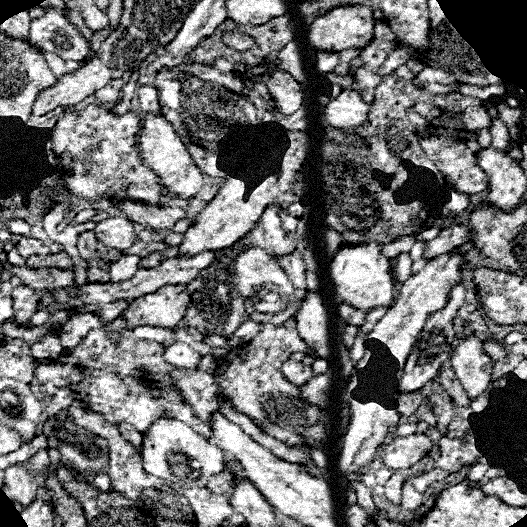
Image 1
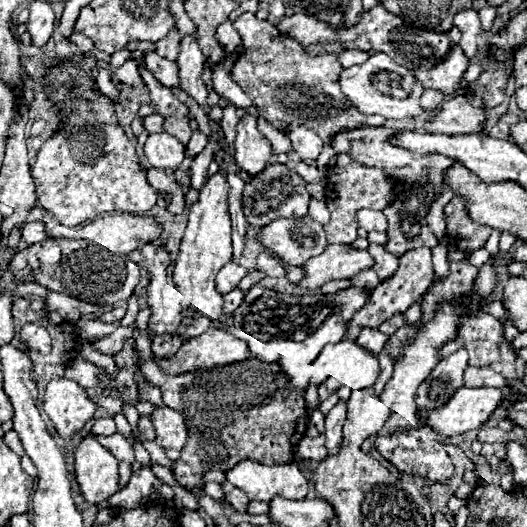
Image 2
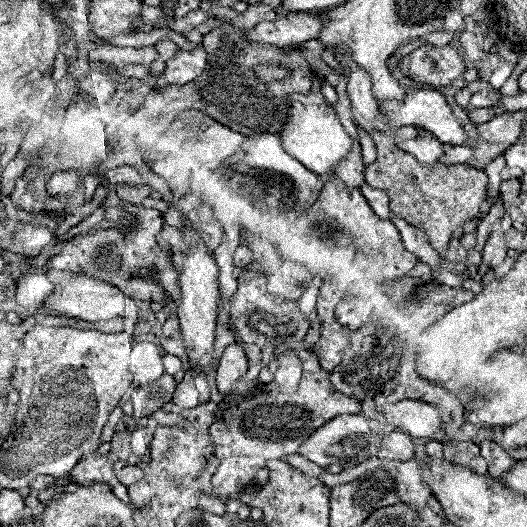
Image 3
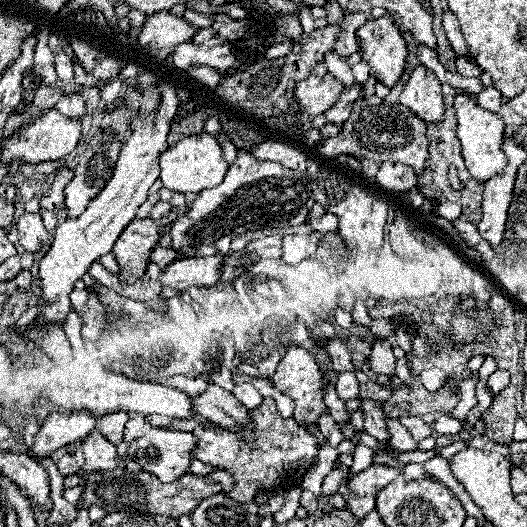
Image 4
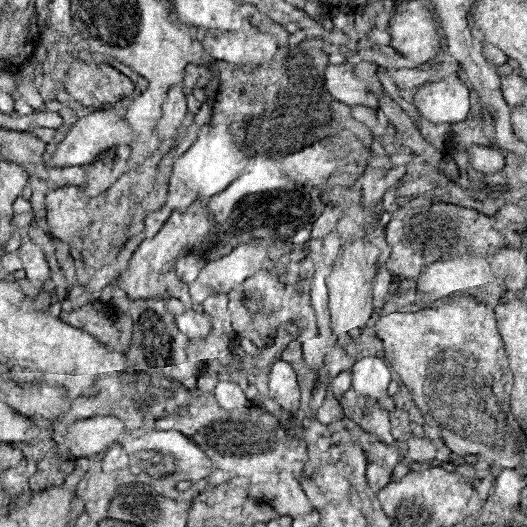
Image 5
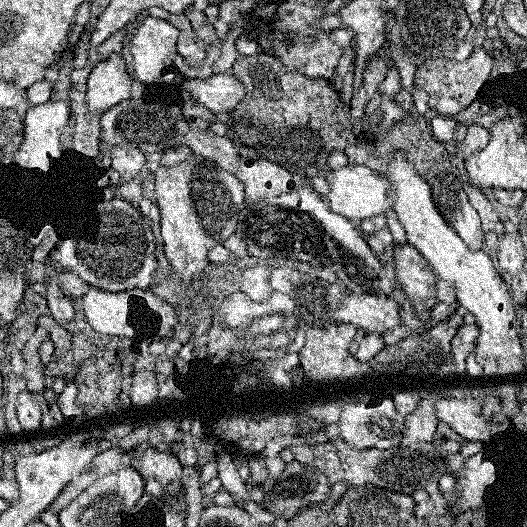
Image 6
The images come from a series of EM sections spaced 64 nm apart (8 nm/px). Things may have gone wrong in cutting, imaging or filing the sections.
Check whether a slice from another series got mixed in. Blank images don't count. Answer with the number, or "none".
none

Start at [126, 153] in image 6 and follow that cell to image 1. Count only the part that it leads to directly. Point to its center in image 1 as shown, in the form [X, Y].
[287, 92]

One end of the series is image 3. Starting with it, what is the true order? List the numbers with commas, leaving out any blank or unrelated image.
3, 5, 2, 1, 4, 6

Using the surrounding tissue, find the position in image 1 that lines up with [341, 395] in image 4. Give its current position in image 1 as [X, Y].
[116, 284]

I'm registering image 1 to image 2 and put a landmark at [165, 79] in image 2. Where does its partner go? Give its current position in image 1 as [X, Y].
[50, 273]

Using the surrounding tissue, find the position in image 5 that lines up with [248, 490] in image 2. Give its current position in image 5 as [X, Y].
[256, 29]

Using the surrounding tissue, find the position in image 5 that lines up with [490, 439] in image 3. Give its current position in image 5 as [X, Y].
[26, 455]

